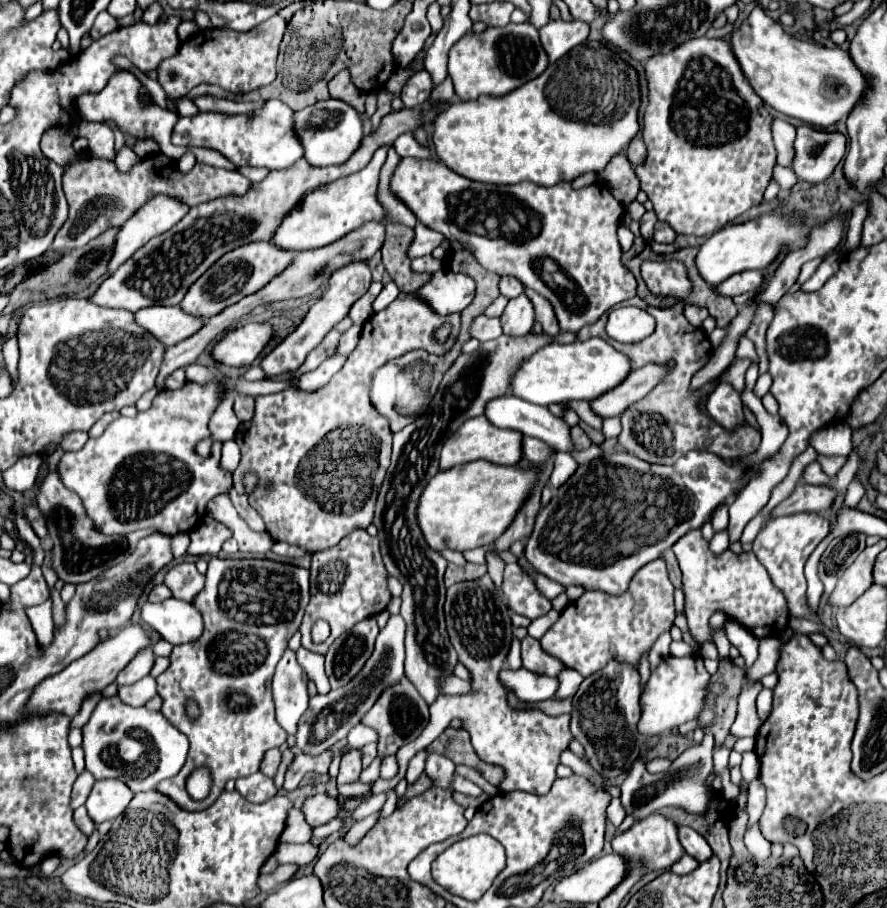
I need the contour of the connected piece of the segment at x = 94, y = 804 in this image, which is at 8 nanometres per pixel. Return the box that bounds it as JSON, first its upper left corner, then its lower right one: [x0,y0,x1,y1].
[85,780,133,824]

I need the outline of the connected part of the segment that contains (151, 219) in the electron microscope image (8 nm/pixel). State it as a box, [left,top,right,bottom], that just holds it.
[109,194,189,272]

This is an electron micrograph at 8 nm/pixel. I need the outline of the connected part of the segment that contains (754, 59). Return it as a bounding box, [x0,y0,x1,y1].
[731,6,871,128]

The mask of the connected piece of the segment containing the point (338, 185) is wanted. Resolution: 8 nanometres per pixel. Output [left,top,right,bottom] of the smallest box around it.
[271,146,389,250]

